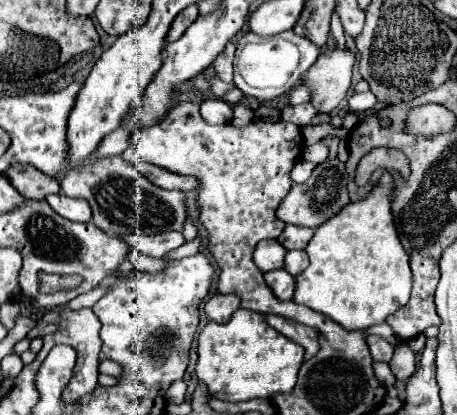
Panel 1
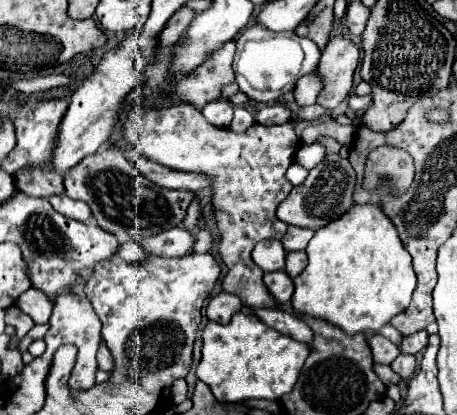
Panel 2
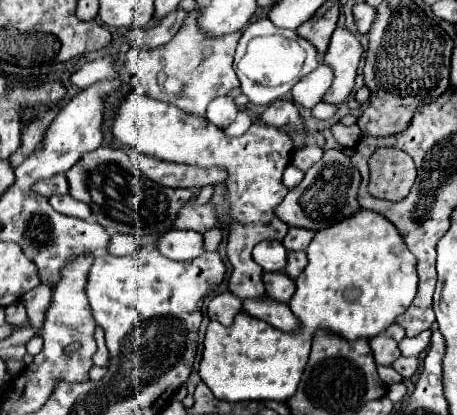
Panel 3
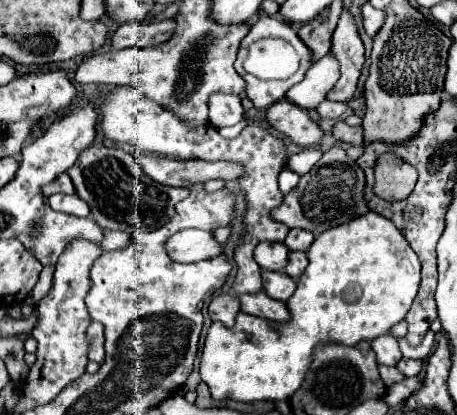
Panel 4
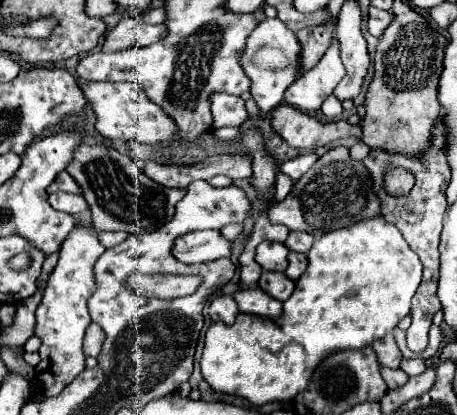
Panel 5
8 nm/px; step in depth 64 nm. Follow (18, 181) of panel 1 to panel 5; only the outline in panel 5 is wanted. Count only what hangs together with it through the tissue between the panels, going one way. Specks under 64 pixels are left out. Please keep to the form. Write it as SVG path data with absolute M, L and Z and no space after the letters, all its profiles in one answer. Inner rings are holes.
M60 172L56 176L56 180L46 188L48 194L54 194L54 192L68 192L68 194L80 194L80 186L72 180L72 176L68 176L68 172Z

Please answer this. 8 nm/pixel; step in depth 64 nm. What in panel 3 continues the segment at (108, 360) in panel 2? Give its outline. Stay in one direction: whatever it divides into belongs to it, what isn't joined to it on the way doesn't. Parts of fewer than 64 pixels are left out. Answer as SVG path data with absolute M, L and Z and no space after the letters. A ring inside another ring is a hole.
M100 326L96 328L96 343L97 350L94 354L94 364L96 364L96 366L106 368L106 366L108 366L108 360L110 360L110 354L106 347L104 332L102 332L102 328L100 328Z

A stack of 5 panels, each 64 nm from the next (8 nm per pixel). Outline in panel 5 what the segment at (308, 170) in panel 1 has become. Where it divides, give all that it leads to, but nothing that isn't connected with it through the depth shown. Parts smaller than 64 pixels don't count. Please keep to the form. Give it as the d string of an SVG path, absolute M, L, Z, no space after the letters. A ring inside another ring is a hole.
M278 172L278 180L276 180L276 200L284 200L286 194L292 190L294 180L290 176L284 176L284 172Z

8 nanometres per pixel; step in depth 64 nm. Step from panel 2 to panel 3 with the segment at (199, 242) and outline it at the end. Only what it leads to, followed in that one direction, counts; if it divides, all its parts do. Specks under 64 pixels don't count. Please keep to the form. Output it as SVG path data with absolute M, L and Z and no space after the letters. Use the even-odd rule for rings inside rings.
M212 228L212 230L208 230L208 232L204 232L204 250L208 250L208 252L212 252L212 250L216 250L218 248L218 244L220 244L220 240L222 240L222 232L220 230L216 230L216 228Z

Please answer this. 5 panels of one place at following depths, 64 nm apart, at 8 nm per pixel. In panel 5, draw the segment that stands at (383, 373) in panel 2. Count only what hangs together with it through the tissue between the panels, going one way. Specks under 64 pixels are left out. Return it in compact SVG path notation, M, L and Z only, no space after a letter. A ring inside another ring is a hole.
M382 368L382 378L388 384L388 388L396 388L400 384L406 384L408 376L402 370L392 370L392 368Z

